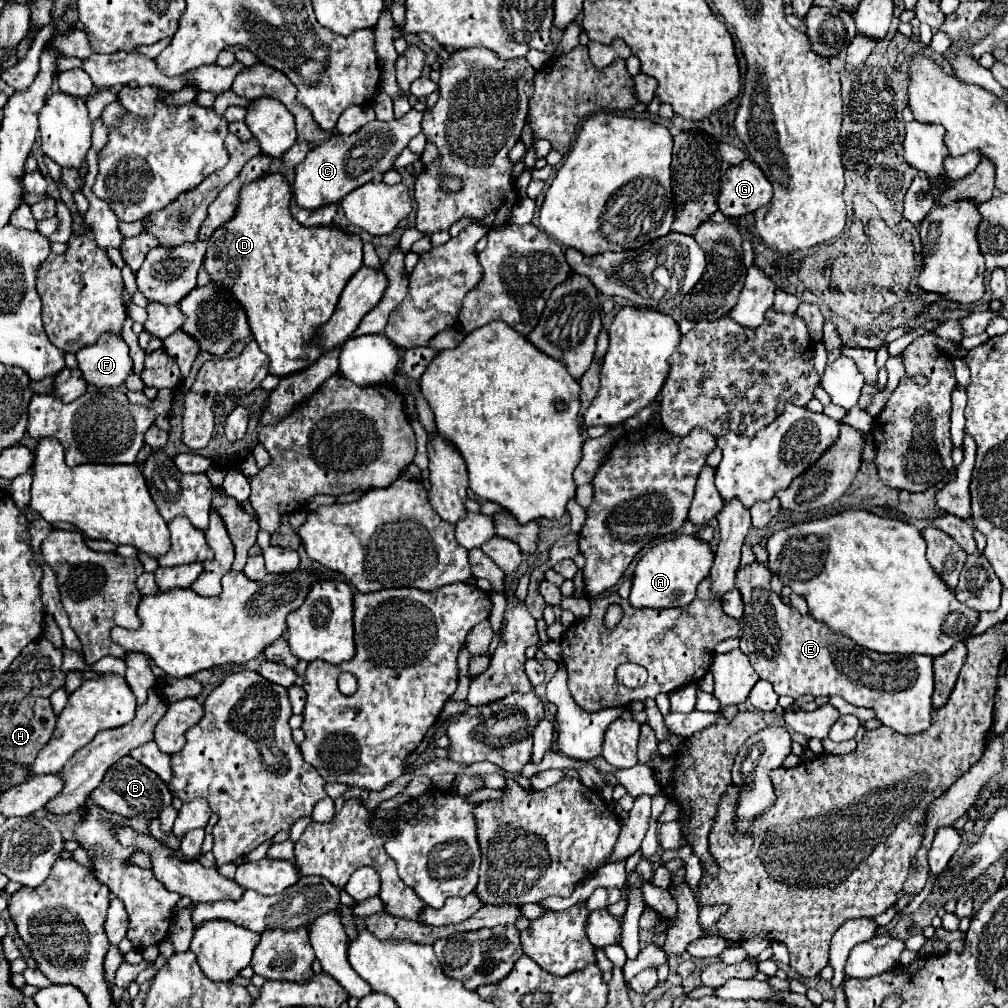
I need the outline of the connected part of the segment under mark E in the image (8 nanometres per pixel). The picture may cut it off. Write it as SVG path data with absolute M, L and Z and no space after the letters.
M752 563L750 567L738 569L736 573L736 587L740 589L746 605L740 649L748 655L760 679L770 681L778 695L788 695L792 699L798 699L808 693L814 697L840 695L850 705L872 709L882 725L902 735L914 735L930 727L930 701L934 693L934 671L930 669L930 661L934 659L930 659L930 655L882 655L864 649L856 645L850 637L842 633L832 633L826 623L816 621L810 615L800 615L798 609L794 609L792 605L784 605L782 599L770 589L770 577L772 573L760 563Z

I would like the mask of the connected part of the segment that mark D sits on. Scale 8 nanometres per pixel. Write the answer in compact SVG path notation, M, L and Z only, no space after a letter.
M280 173L264 175L240 191L240 203L236 215L214 231L208 241L208 251L204 265L210 273L210 281L230 285L234 297L248 315L252 335L260 349L268 355L268 373L276 377L288 377L302 369L308 369L324 353L320 345L310 345L320 327L332 317L338 297L348 283L348 279L362 267L362 239L354 233L344 233L340 229L328 227L304 227L300 225L288 209L292 199L292 189Z

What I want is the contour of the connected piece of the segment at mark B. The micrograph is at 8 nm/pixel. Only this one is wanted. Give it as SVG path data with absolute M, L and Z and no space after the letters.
M122 757L116 765L112 765L112 769L108 769L102 783L90 793L90 799L106 811L120 813L124 817L144 817L152 821L166 805L172 803L172 793L166 783L160 781L160 777L156 777L156 773L152 773L148 767L132 757Z

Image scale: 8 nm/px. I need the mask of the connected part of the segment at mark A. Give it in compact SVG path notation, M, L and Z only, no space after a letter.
M678 535L670 541L664 541L652 547L636 565L632 577L630 605L634 609L666 609L666 607L686 607L696 597L696 585L708 577L708 569L712 567L714 553L708 543L692 535Z

